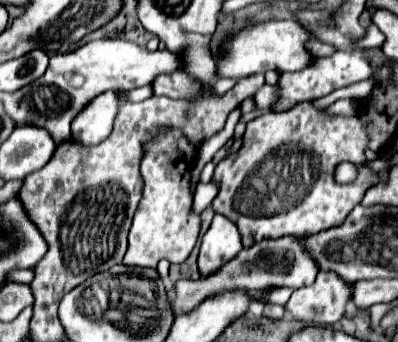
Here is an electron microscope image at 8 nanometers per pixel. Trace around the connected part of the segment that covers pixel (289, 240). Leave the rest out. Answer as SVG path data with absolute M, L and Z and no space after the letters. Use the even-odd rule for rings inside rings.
M284 235L278 239L264 239L254 243L248 249L242 249L236 257L232 257L228 263L224 263L216 273L200 279L180 279L174 283L174 301L172 311L174 315L192 311L202 301L216 297L220 293L228 293L234 289L266 289L266 287L306 287L312 285L316 279L316 273L320 267L316 265L316 259L304 249L304 235Z

